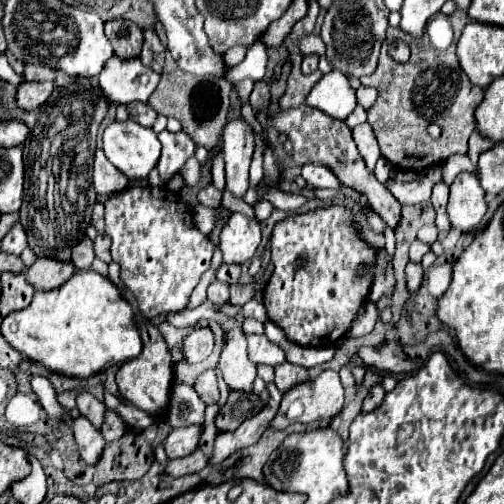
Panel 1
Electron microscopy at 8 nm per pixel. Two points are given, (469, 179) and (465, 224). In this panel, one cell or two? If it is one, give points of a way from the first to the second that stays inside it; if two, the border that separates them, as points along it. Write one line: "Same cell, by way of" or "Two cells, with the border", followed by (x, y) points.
Same cell, by way of (471, 202)

